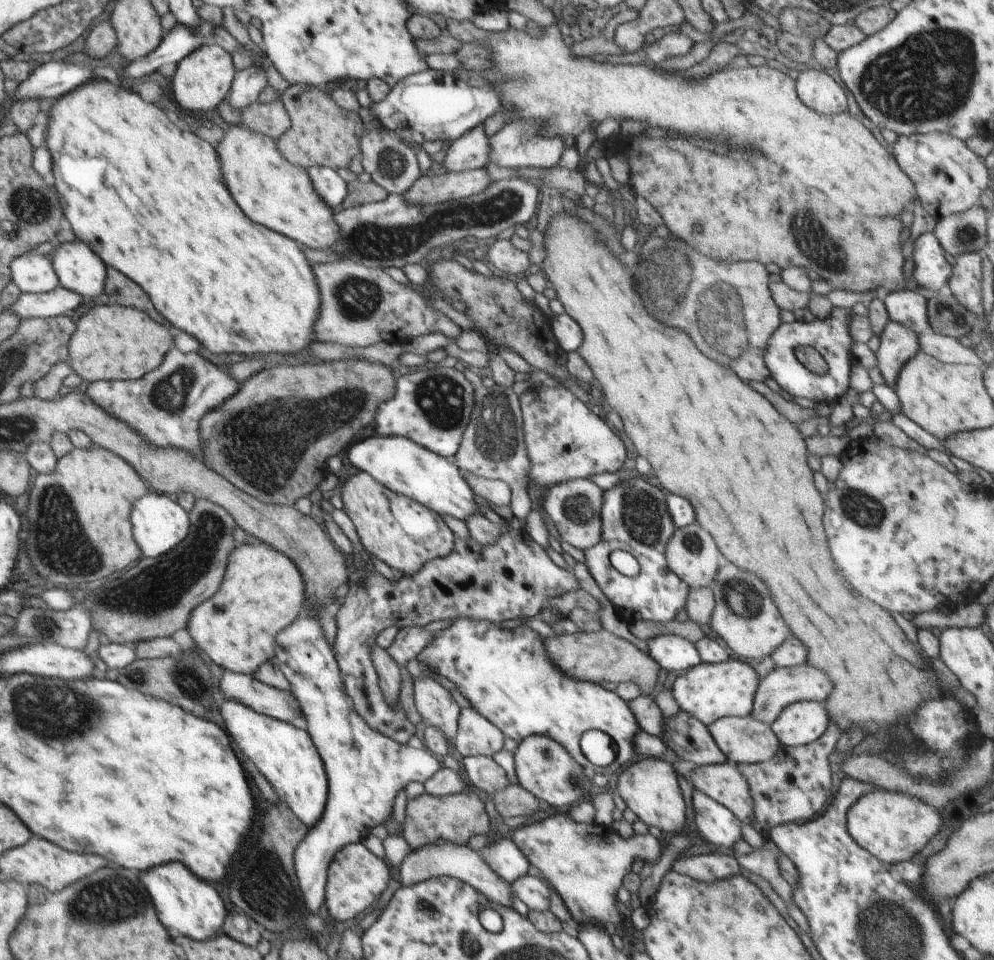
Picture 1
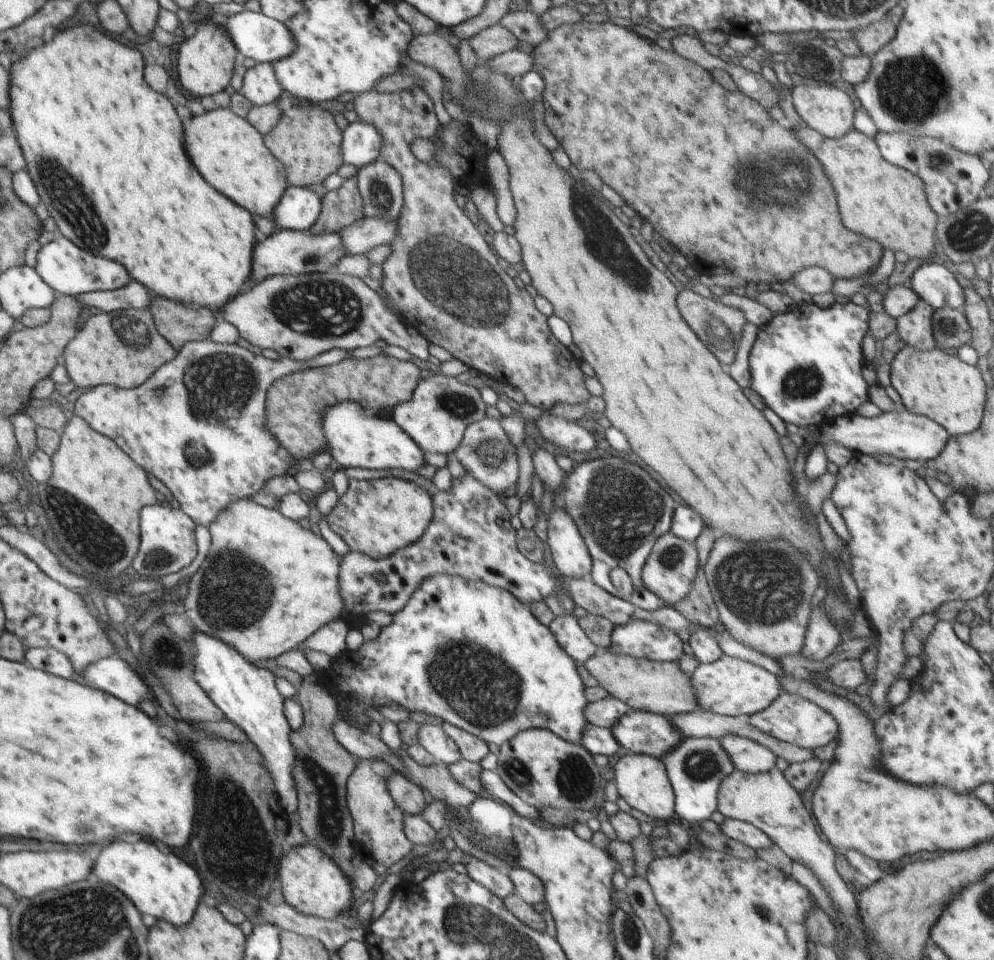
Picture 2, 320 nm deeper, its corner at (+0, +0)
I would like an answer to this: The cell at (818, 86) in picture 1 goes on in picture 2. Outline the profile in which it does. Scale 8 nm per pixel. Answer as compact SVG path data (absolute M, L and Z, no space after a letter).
M808 82L800 86L794 86L791 90L792 102L796 112L803 118L806 126L829 139L842 138L853 128L855 115L854 105L850 96L839 87L832 84L813 85Z

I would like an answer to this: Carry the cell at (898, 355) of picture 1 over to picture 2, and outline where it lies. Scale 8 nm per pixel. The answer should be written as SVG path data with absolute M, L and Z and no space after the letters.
M919 298L910 312L897 318L898 334L910 348L918 351L937 348L932 326L934 311L924 299Z

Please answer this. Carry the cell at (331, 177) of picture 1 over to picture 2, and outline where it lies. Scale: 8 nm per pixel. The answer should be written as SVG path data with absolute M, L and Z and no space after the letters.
M288 186L271 214L275 230L308 231L321 213L321 191Z

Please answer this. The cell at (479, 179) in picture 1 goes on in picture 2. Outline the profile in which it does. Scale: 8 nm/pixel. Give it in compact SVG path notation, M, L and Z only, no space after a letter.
M364 217L339 230L345 252L366 254L374 247L388 245L397 234L398 221L384 221L382 219Z

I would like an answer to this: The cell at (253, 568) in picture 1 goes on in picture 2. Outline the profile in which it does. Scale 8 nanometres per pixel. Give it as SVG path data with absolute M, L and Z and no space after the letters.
M250 497L238 499L226 506L222 512L218 513L217 519L209 524L208 529L212 538L210 548L208 548L208 555L200 564L198 570L189 578L188 595L183 600L184 615L194 629L215 636L227 645L233 646L246 658L246 661L260 662L260 660L270 660L270 658L277 659L281 654L296 649L303 644L309 636L312 636L325 624L341 618L341 614L345 612L345 602L339 593L341 557L328 545L321 534L303 528L298 521L286 518L279 510L264 507L254 502Z

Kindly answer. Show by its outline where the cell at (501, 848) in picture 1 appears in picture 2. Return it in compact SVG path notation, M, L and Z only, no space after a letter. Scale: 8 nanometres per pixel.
M482 860L472 862L467 866L467 875L478 884L485 886L498 898L505 899L515 892L510 877L503 870L498 870Z

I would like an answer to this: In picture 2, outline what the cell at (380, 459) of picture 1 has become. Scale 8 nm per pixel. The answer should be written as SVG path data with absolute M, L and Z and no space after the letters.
M340 401L329 406L321 416L321 427L326 439L326 449L342 466L368 468L368 470L410 470L416 472L425 464L421 448L400 428L394 419L376 416L354 401Z

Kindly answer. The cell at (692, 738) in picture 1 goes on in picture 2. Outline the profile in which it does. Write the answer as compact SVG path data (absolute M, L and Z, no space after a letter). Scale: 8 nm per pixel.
M629 709L609 729L624 752L644 753L656 758L662 758L669 753L684 738L681 736L681 732L673 726L670 716L634 709Z

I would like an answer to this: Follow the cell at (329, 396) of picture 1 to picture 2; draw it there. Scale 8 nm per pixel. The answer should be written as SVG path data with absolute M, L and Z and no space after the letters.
M376 355L371 358L346 358L328 367L314 367L299 373L279 378L272 383L267 392L267 429L277 438L279 445L288 450L295 459L312 458L317 453L326 450L326 439L321 427L321 416L329 406L340 401L354 401L373 412L394 408L396 405L408 402L416 385L421 380L420 368L412 361L401 361L396 357Z

